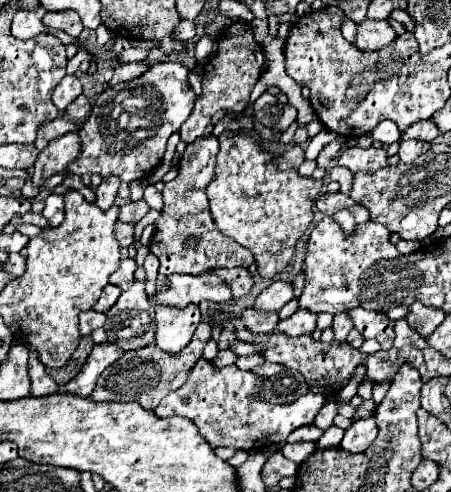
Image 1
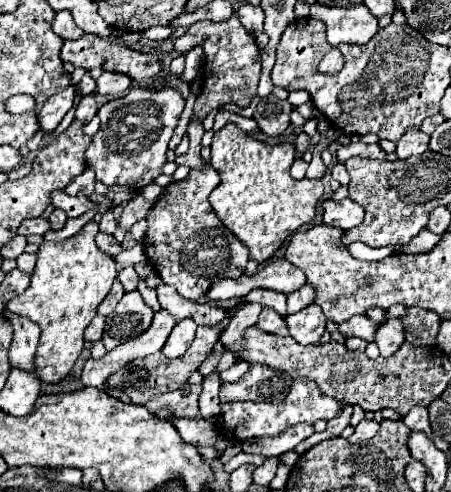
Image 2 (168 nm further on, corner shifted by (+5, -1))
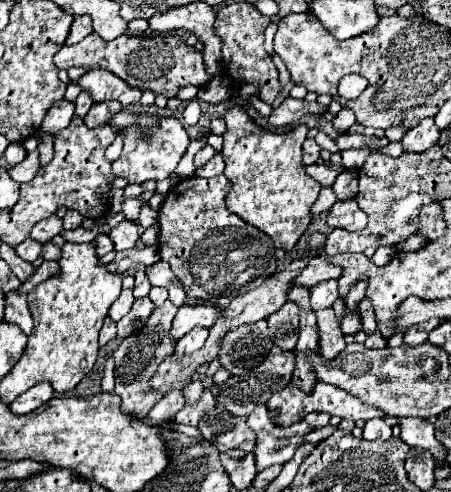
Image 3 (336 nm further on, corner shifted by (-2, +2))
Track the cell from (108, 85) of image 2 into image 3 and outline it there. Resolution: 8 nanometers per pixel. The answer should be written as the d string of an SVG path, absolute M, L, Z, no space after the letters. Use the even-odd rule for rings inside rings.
M90 69L76 81L82 91L90 93L94 103L102 101L120 101L122 105L134 105L140 101L140 89L128 87L120 77L104 69Z

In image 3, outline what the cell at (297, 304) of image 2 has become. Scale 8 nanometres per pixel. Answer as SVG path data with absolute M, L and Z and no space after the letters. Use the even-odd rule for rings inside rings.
M334 279L322 281L316 287L312 287L312 291L310 291L310 303L312 303L312 309L314 311L332 307L332 303L336 299L338 299L338 285L336 285Z

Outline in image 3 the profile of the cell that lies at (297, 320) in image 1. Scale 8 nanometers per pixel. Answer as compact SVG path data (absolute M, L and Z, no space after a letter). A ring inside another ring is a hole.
M332 307L316 311L316 319L318 319L318 329L320 329L320 355L332 361L332 357L338 357L346 347L344 335L340 331L340 323Z

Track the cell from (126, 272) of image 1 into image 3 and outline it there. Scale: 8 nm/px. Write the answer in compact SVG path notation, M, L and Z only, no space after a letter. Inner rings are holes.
M140 269L138 273L136 273L136 285L134 285L134 297L136 299L140 299L140 297L146 297L148 293L150 293L150 289L152 289L152 285L150 285L150 281L148 281L148 277L146 277L146 273Z

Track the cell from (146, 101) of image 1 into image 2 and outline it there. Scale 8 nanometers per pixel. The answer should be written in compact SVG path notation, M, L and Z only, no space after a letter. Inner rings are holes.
M167 82L159 86L153 84L153 86L131 88L123 98L103 104L97 112L97 116L101 118L101 128L99 132L95 132L89 148L85 150L87 168L95 170L97 180L107 186L121 184L139 190L151 184L161 174L161 166L167 162L165 158L167 144L175 132L183 108L185 108L185 98L177 88L169 86ZM119 106L127 106L127 116L125 116L127 128L117 132L113 138L103 138L103 126L109 124L109 120L115 116L115 108Z

